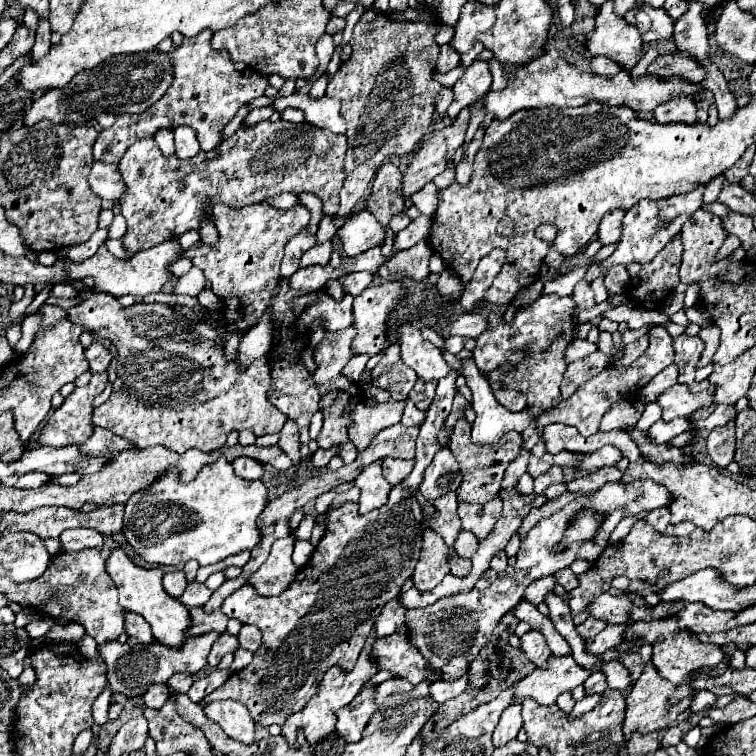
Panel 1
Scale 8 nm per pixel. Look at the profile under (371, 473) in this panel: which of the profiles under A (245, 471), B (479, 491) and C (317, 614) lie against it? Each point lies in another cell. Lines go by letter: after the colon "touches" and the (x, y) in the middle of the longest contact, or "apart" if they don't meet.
A: apart
B: apart
C: touches (375, 508)

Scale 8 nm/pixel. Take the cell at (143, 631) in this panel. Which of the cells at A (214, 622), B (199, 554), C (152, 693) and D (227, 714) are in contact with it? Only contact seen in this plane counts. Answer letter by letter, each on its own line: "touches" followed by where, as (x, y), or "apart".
A: apart
B: apart
C: apart
D: apart

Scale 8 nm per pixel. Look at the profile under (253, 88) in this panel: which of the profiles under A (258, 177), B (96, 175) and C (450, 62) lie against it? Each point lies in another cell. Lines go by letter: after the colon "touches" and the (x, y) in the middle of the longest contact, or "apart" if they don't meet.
A: touches (133, 144)
B: touches (106, 164)
C: apart

